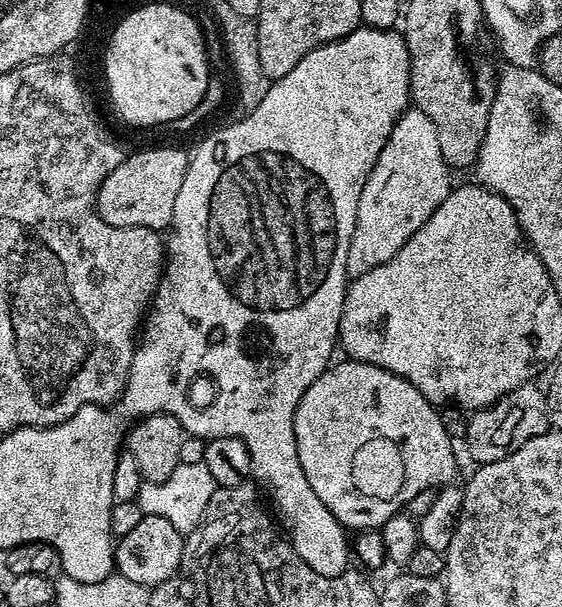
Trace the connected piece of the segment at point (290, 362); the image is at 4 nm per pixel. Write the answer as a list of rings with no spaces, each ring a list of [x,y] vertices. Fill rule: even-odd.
[[[359,27],[343,39],[332,41],[303,55],[303,59],[295,63],[295,67],[291,67],[287,75],[276,78],[270,84],[259,107],[248,110],[242,121],[225,125],[222,129],[215,130],[210,137],[202,139],[201,146],[192,150],[187,175],[183,175],[183,187],[179,187],[179,195],[175,198],[175,215],[167,233],[167,256],[161,282],[157,285],[157,291],[143,318],[143,332],[133,351],[129,380],[115,405],[118,415],[129,421],[128,423],[156,413],[166,413],[179,419],[186,434],[193,436],[194,433],[200,439],[243,439],[251,455],[252,480],[259,486],[268,504],[277,508],[275,517],[280,528],[287,534],[289,544],[293,546],[299,559],[303,559],[303,563],[307,563],[307,567],[315,571],[315,575],[324,577],[338,577],[350,568],[351,541],[345,526],[337,522],[331,511],[327,511],[323,499],[315,495],[311,483],[307,483],[307,475],[303,475],[303,467],[299,463],[299,447],[295,443],[295,411],[299,407],[299,399],[303,399],[303,391],[307,391],[307,387],[311,387],[311,383],[315,383],[315,379],[319,379],[321,372],[328,369],[334,360],[333,348],[336,350],[339,345],[337,332],[347,288],[347,251],[351,247],[351,235],[355,231],[359,195],[363,191],[363,183],[367,183],[367,175],[371,175],[371,167],[375,167],[375,159],[379,159],[379,151],[383,151],[395,123],[410,105],[409,52],[404,36],[397,31]],[[312,277],[317,280],[317,289],[297,289],[297,285]]]

